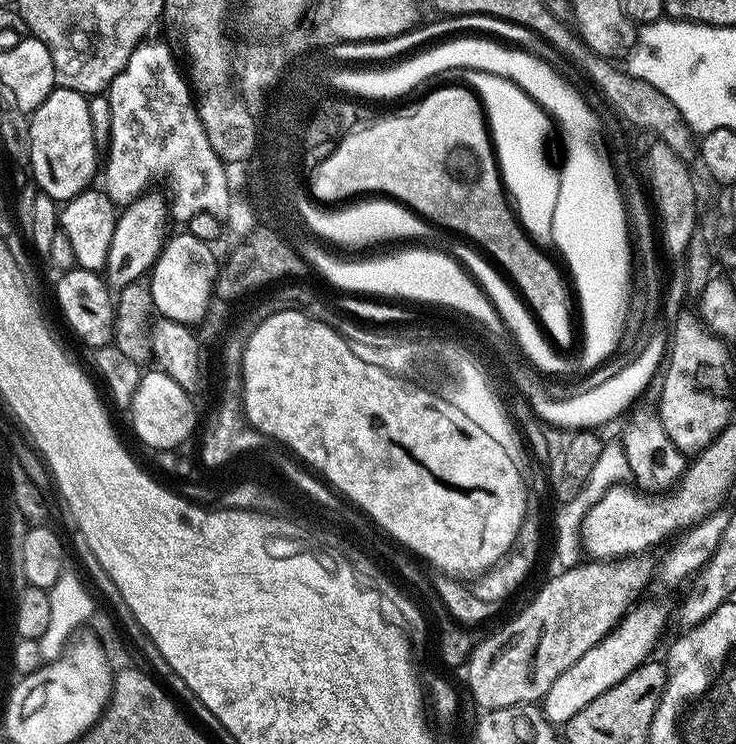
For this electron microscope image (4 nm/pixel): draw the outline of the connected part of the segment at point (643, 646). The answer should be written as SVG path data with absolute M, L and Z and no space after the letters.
M635 612L621 621L606 639L591 647L578 662L568 667L554 680L554 684L550 686L540 704L540 709L549 724L553 726L568 724L570 718L574 718L582 707L588 706L598 695L613 688L651 657L649 654L664 626L664 616L660 612Z

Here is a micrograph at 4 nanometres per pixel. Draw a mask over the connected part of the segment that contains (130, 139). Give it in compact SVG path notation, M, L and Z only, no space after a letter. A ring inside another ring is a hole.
M145 39L130 54L126 66L110 82L106 90L108 96L108 157L102 160L102 176L104 184L102 191L112 199L116 206L129 206L137 203L140 196L155 180L161 180L168 187L166 208L171 219L178 216L194 218L188 212L188 200L192 200L192 192L188 192L188 184L192 184L192 168L200 164L200 148L208 148L210 138L206 138L206 130L202 126L199 114L196 113L197 101L190 87L189 81L180 73L176 65L176 56L160 40ZM159 88L177 88L180 96L171 96L170 93L160 93Z

